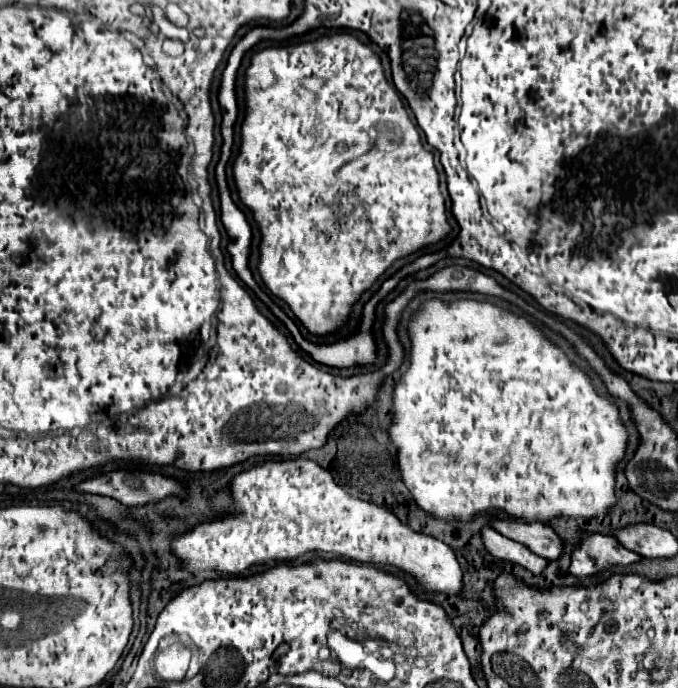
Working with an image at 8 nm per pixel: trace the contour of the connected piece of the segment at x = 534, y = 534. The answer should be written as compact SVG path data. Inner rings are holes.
M490 517L490 527L494 527L504 537L510 537L512 541L526 545L532 553L536 553L548 561L558 559L562 553L560 537L544 523L538 523L538 521L536 523L524 523L524 521Z

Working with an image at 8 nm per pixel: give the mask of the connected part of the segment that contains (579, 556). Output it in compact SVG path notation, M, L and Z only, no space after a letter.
M582 533L578 547L572 551L572 575L584 577L606 569L608 565L628 565L640 557L624 549L612 535Z

